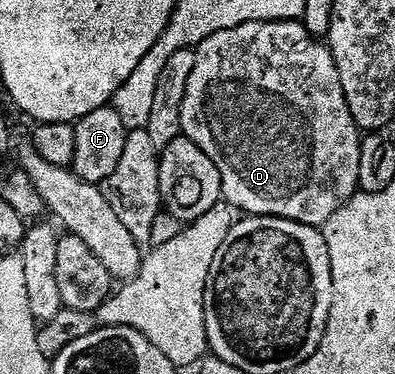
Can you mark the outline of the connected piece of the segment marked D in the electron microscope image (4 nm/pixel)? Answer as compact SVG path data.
M283 19L280 23L245 23L236 29L224 29L198 44L194 51L195 64L188 77L182 105L182 132L216 165L222 178L222 194L225 202L247 216L275 215L277 219L291 219L309 227L321 228L330 220L332 213L341 211L343 205L359 194L360 149L363 136L348 109L344 89L340 85L340 73L336 69L334 54L325 42L310 35L302 21Z

